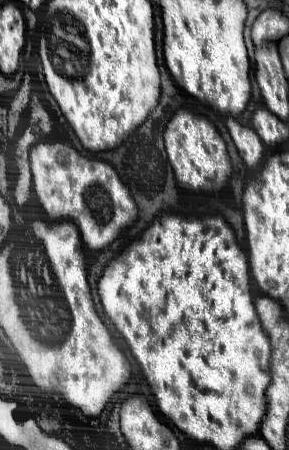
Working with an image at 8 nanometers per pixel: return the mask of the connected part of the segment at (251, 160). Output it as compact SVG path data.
M227 118L227 128L229 128L229 134L239 150L239 156L243 158L245 166L247 168L257 168L263 160L263 142L261 138L257 138L257 134L253 134L253 130L249 126L243 126L239 124L235 118Z

